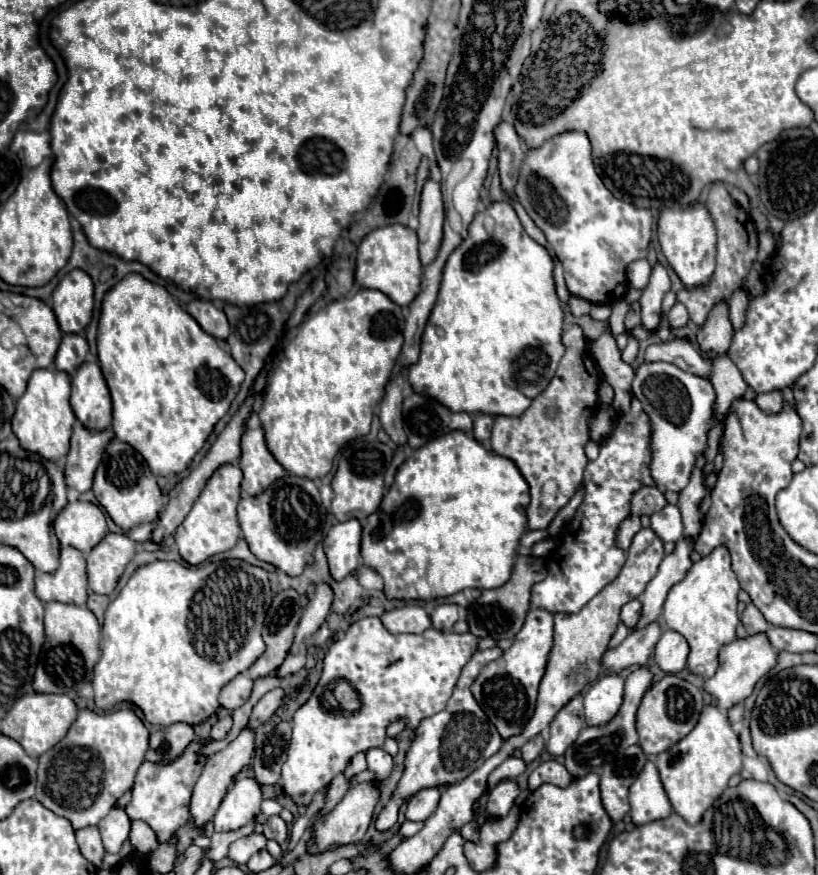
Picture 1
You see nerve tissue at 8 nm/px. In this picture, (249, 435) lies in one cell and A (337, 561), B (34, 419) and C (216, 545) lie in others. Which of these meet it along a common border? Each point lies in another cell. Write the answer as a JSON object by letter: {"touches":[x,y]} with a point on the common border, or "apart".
{"A":"apart","B":"apart","C":{"touches":[242,477]}}

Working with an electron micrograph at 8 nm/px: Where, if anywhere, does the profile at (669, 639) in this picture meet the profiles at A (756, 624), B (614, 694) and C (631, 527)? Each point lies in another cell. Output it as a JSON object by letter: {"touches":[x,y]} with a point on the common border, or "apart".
{"A":"apart","B":"apart","C":"apart"}

